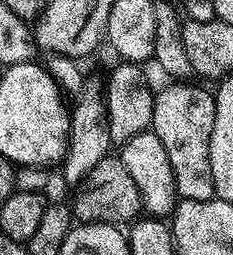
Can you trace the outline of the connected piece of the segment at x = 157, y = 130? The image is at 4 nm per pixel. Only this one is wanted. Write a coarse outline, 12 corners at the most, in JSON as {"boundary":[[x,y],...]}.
{"boundary":[[171,82],[154,93],[160,138],[179,197],[215,199],[214,92]]}

